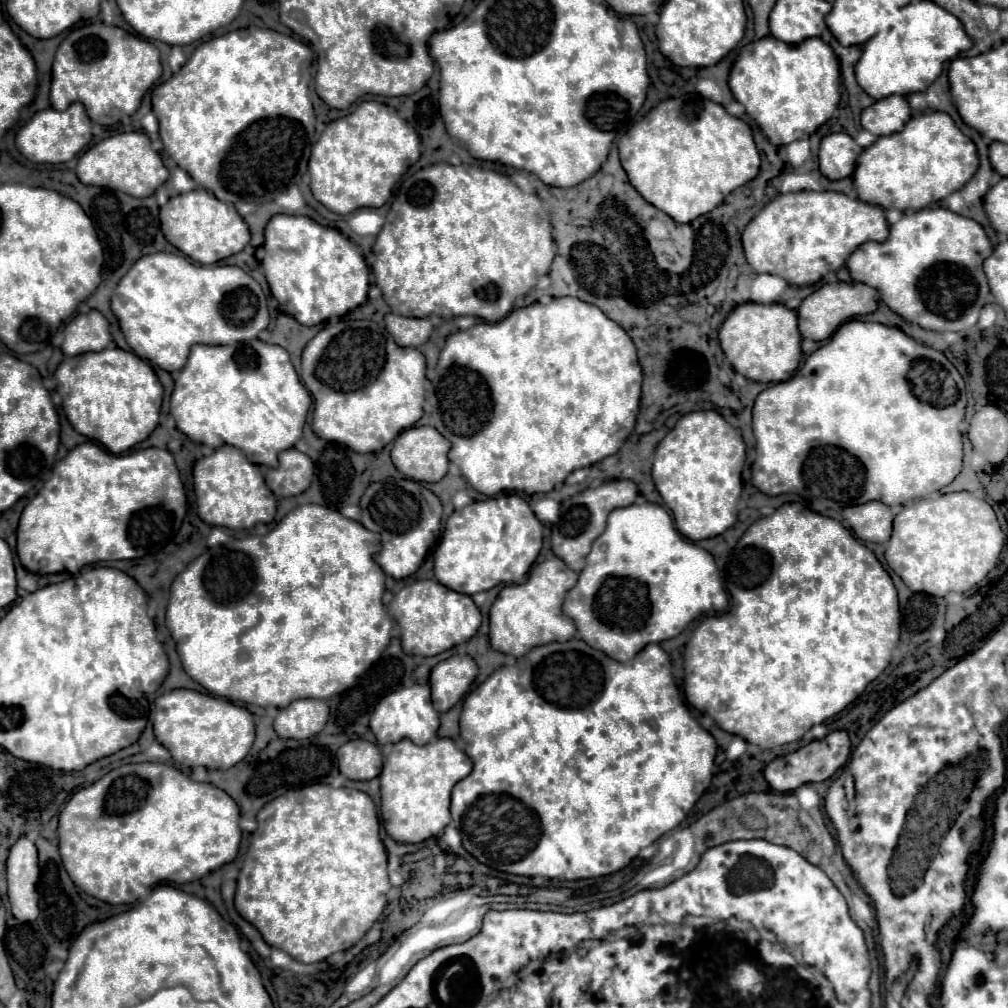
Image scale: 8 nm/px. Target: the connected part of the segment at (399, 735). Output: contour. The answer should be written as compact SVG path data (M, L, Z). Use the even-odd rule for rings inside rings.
M413 684L409 688L401 688L397 692L387 694L375 706L369 726L377 736L379 744L399 742L403 738L409 738L415 744L427 744L437 734L437 728L439 728L439 714L431 706L431 688L427 684Z

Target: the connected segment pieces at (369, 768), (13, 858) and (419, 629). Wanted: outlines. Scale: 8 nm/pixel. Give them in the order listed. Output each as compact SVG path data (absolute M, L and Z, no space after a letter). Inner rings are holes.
M351 740L337 750L339 770L351 780L373 780L383 766L383 754L377 744L367 740Z
M21 836L9 852L7 858L7 884L9 884L9 902L11 912L19 922L33 922L39 916L39 896L37 896L37 880L39 880L39 862L37 862L37 848L27 838Z
M417 580L393 596L387 606L401 628L401 646L409 656L435 656L475 636L481 626L481 612L471 596L455 592L437 580Z

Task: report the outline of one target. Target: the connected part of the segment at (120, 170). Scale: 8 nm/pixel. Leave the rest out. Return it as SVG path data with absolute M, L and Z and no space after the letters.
M132 131L109 136L91 146L77 164L77 176L83 184L123 190L135 198L151 196L169 176L161 156L151 148L151 140L143 131Z

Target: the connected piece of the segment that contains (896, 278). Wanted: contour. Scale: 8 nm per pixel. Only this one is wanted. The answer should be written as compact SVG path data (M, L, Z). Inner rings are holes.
M923 208L905 214L891 226L885 242L863 242L847 260L847 268L855 282L869 284L881 298L909 322L935 332L961 332L977 324L981 308L989 300L989 286L983 272L983 260L991 254L993 246L981 228L971 218L959 216L947 208Z

